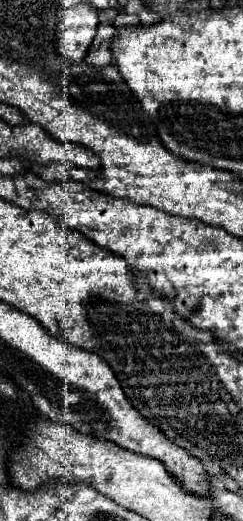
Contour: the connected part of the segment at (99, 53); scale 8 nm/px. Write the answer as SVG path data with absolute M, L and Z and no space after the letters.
M102 21L98 25L96 37L84 57L84 61L92 67L106 67L112 63L112 55L110 55L110 41L112 41L112 33L116 31L112 21Z

